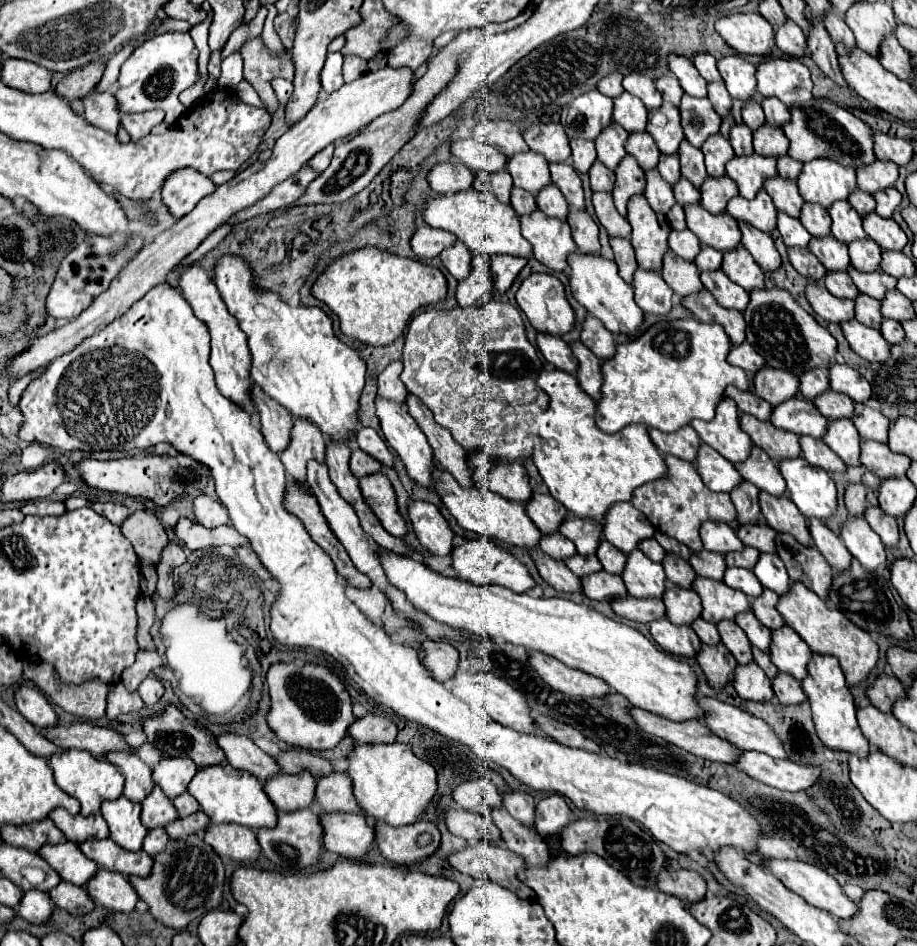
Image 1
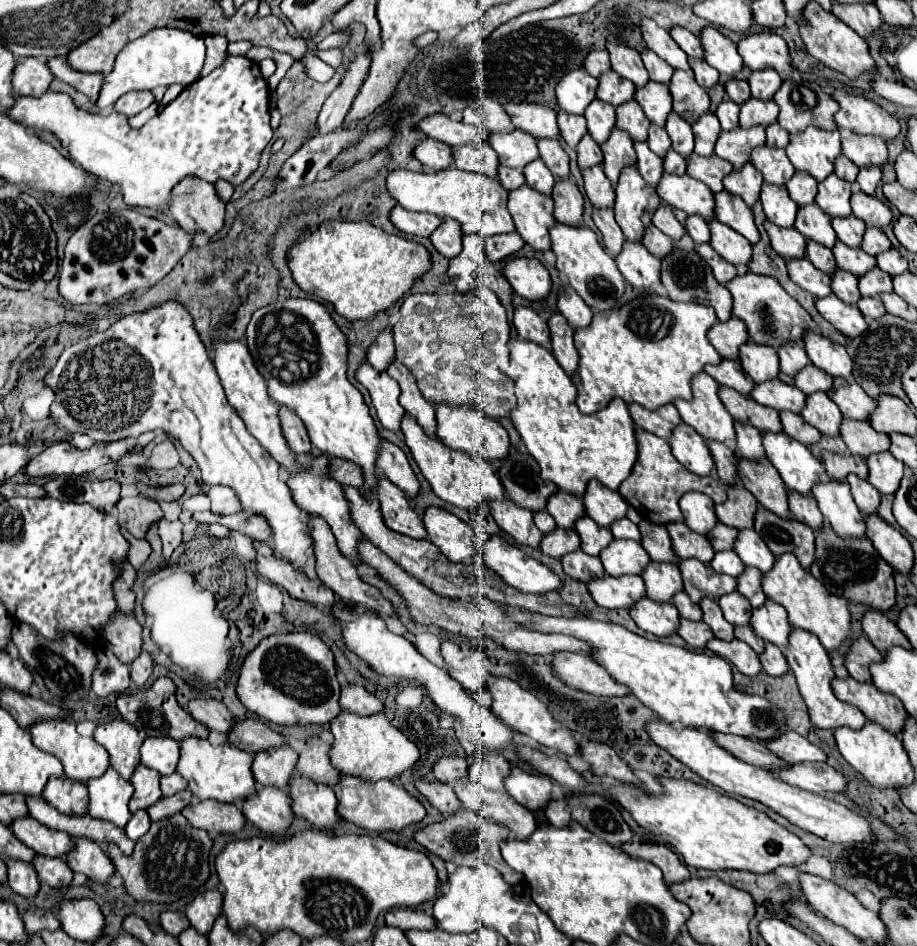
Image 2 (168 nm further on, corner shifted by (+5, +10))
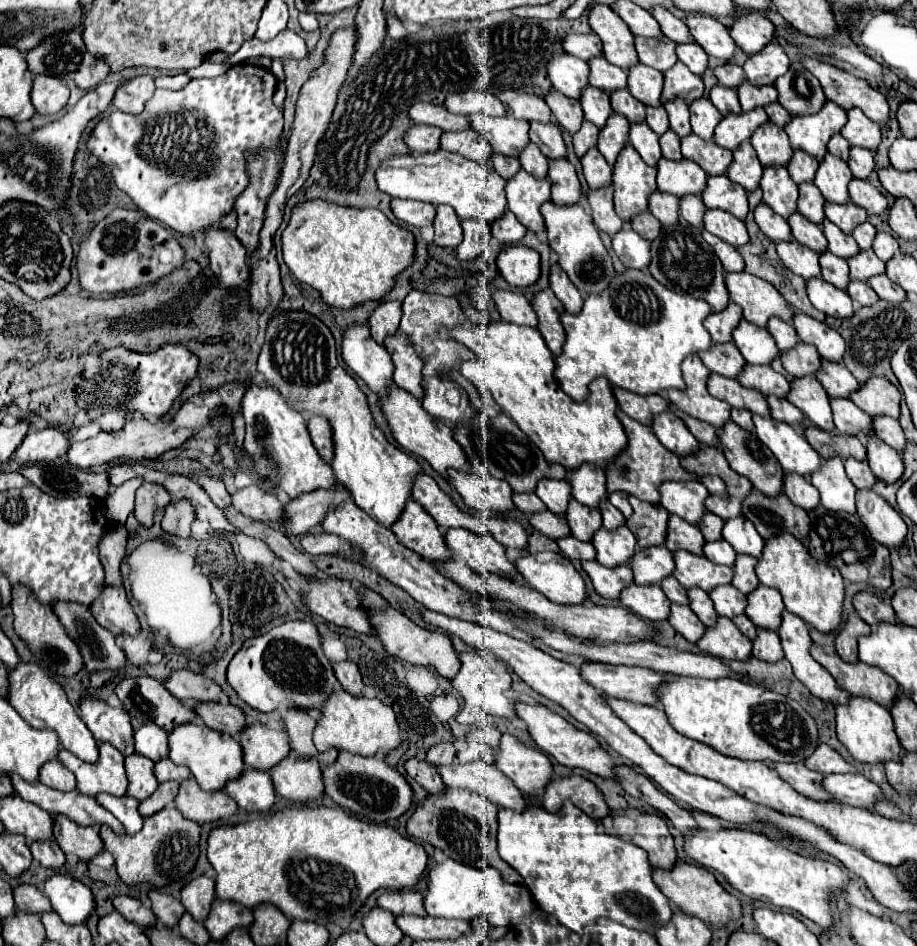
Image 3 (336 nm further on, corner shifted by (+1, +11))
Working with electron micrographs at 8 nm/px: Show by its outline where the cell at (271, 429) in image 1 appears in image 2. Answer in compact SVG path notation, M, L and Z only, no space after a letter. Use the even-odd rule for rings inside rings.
M279 406L279 420L281 420L281 430L283 430L283 436L285 436L287 444L289 444L289 448L295 454L311 452L313 446L309 442L309 436L305 432L305 426L299 420L299 416L289 412L289 408L285 408L285 406Z

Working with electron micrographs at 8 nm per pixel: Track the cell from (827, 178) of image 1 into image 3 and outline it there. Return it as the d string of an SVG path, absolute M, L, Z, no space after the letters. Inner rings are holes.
M825 101L819 113L813 115L793 115L785 125L785 133L791 139L793 149L809 151L819 161L827 151L827 141L831 135L839 133L847 121L847 113L833 101Z

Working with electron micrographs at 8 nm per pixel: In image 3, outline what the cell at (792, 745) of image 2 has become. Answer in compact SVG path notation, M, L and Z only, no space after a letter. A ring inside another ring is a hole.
M819 745L817 751L807 759L807 767L811 771L819 771L823 775L831 775L831 773L859 773L853 765L849 765L835 749L831 749L829 745Z

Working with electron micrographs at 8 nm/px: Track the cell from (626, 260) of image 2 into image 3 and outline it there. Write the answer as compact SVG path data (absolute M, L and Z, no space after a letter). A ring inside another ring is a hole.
M631 227L617 231L617 235L613 235L611 241L613 241L613 251L619 255L625 267L633 267L641 271L649 267L649 261L651 261L649 241L637 235Z

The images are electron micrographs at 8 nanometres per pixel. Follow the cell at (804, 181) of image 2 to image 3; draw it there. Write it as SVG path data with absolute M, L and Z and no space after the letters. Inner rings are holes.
M793 151L793 157L787 163L787 171L795 183L813 181L817 167L819 167L819 161L813 159L813 155L809 155L805 151Z

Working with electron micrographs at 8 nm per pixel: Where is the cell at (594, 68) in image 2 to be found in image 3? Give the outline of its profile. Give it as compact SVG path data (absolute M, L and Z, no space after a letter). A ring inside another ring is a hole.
M569 33L563 39L563 47L569 55L575 55L583 61L589 61L595 55L603 55L601 51L601 39L597 39L595 33L587 33L587 35L577 35L577 33Z

